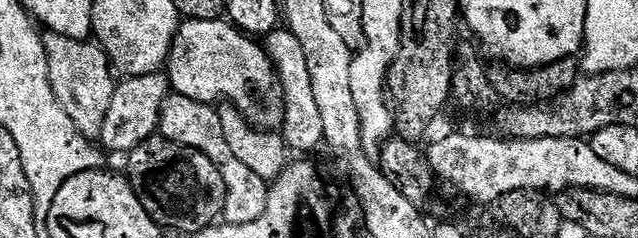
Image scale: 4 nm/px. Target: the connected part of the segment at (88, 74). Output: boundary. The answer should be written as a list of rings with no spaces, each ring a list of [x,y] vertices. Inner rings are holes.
[[[50,31],[44,32],[42,39],[47,56],[49,83],[53,87],[57,103],[65,107],[65,115],[73,119],[79,133],[89,139],[98,138],[105,114],[109,111],[109,103],[113,103],[113,91],[117,84],[117,77],[106,51],[94,40],[78,41]]]

